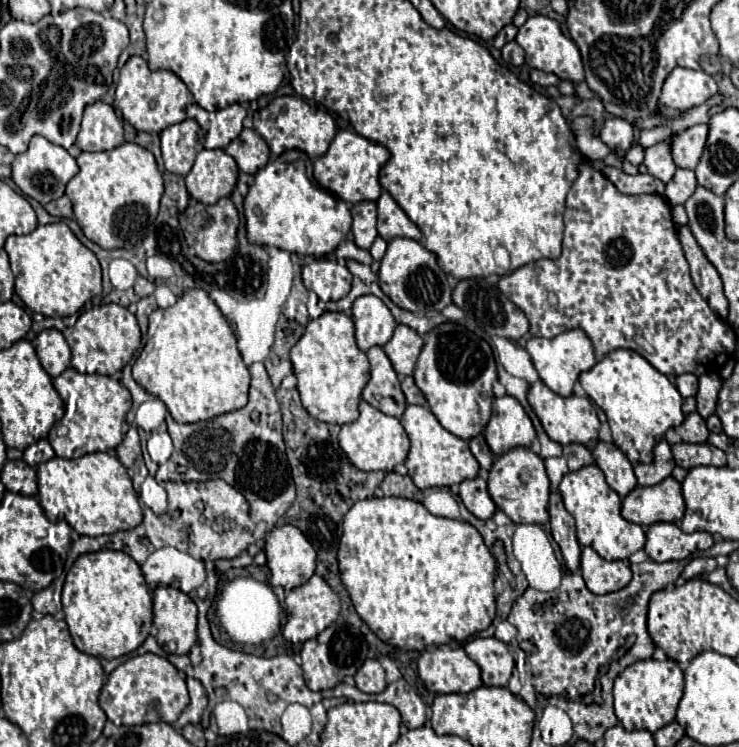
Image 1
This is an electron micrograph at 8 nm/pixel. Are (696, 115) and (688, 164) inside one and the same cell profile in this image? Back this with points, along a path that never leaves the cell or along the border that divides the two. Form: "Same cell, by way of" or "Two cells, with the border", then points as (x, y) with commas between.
Two cells, with the border (672, 135), (675, 135), (678, 131), (683, 131), (686, 127), (694, 126), (695, 124), (708, 124)

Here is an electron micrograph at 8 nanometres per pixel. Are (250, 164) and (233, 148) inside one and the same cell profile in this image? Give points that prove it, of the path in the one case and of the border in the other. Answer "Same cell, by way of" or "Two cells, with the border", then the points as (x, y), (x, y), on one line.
Same cell, by way of (241, 155)

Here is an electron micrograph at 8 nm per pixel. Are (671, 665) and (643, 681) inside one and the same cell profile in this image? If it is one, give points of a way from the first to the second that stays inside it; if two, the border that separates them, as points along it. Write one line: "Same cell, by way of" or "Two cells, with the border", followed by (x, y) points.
Same cell, by way of (664, 665)

